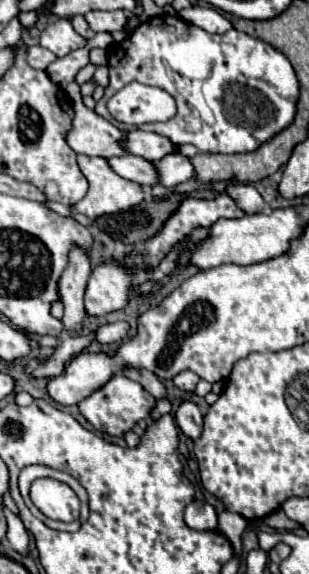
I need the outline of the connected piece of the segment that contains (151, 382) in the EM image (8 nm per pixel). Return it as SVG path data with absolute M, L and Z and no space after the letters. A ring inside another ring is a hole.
M123 369L123 375L129 377L129 379L133 379L133 381L137 381L137 383L141 383L155 399L165 399L167 397L165 385L153 373L147 373L143 369L141 371L139 369Z

